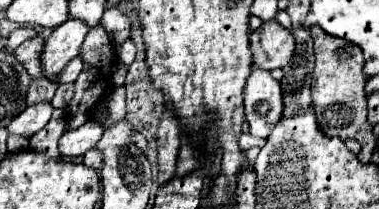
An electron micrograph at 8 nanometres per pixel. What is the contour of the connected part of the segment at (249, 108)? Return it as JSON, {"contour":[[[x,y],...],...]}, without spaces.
{"contour":[[[255,69],[245,85],[245,117],[255,137],[267,139],[279,123],[283,111],[283,93],[279,81],[269,71]]]}

